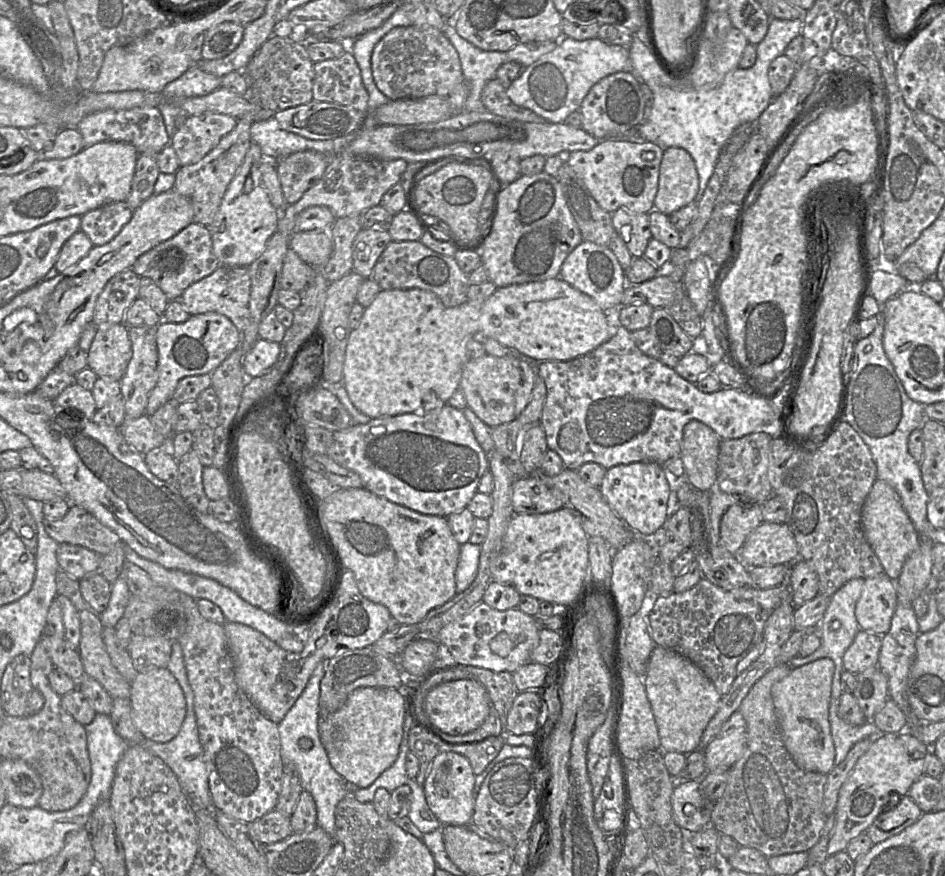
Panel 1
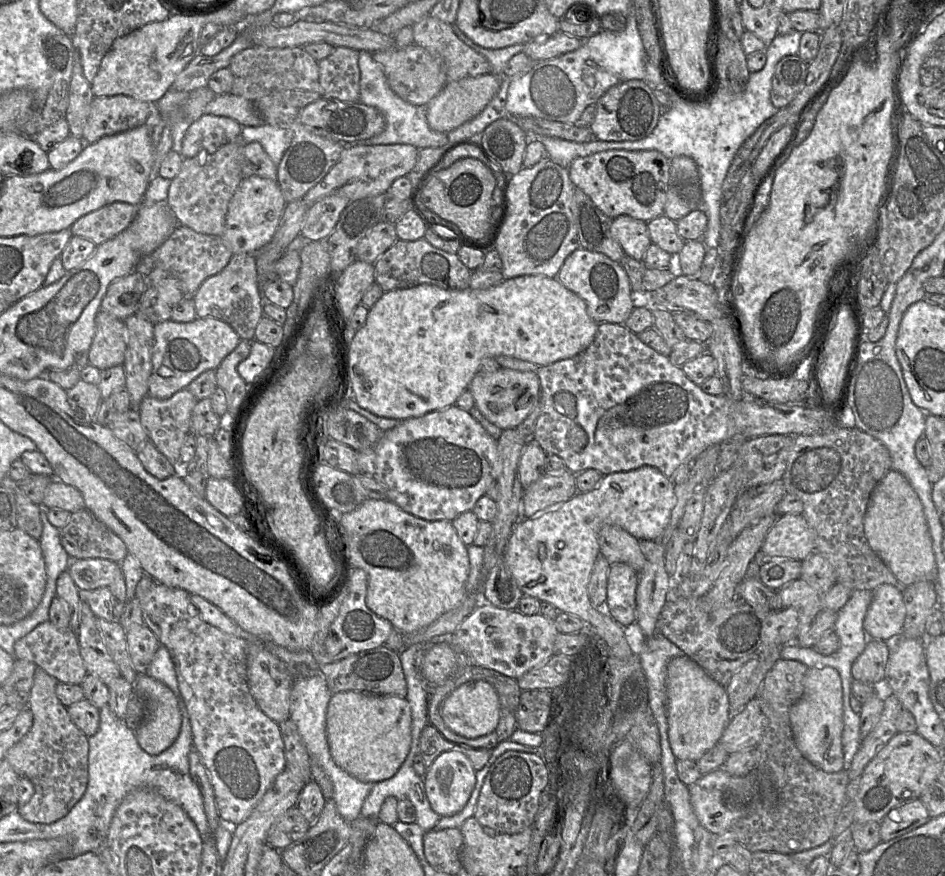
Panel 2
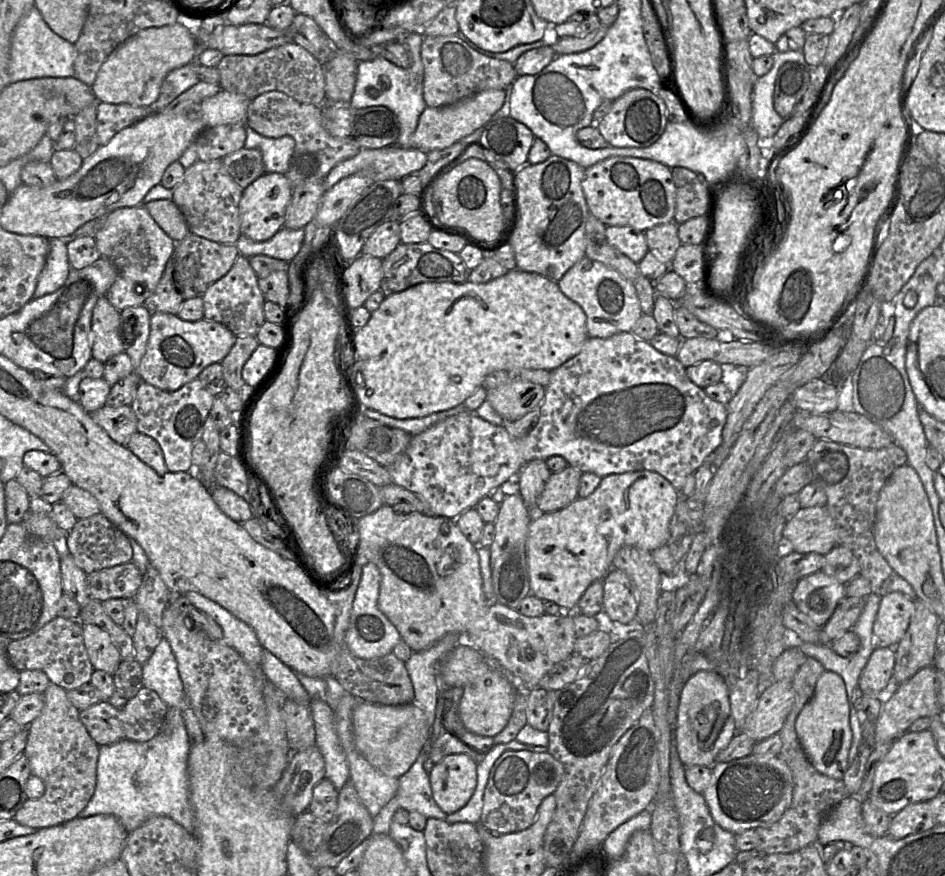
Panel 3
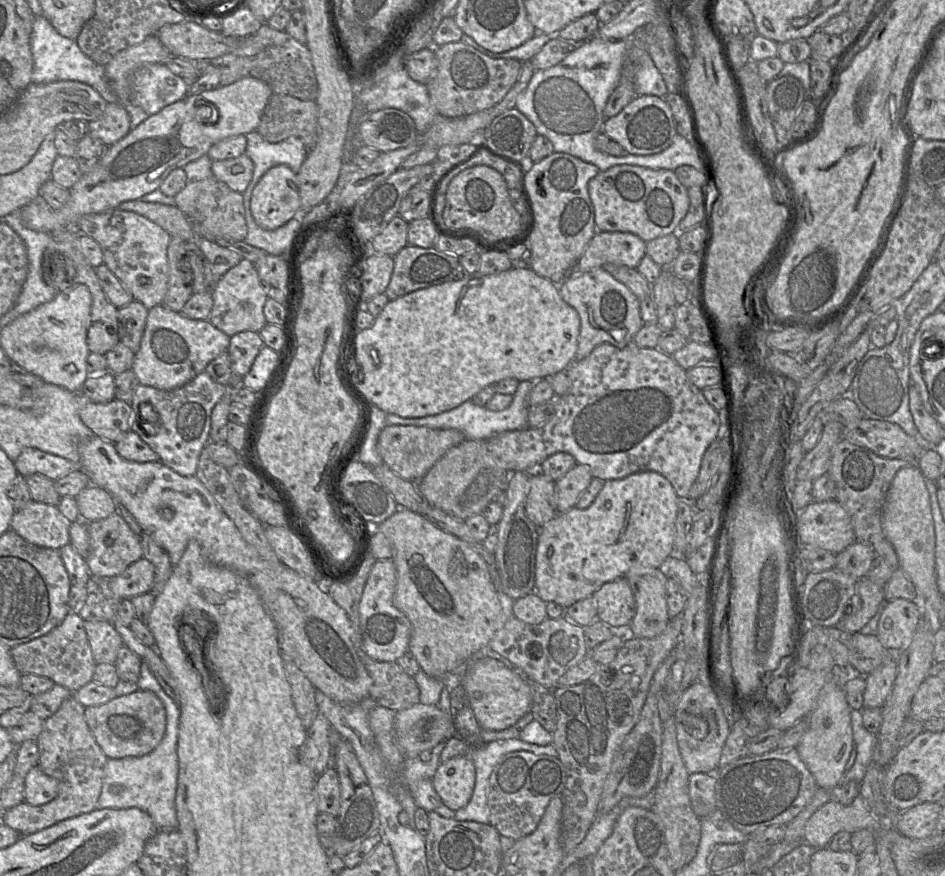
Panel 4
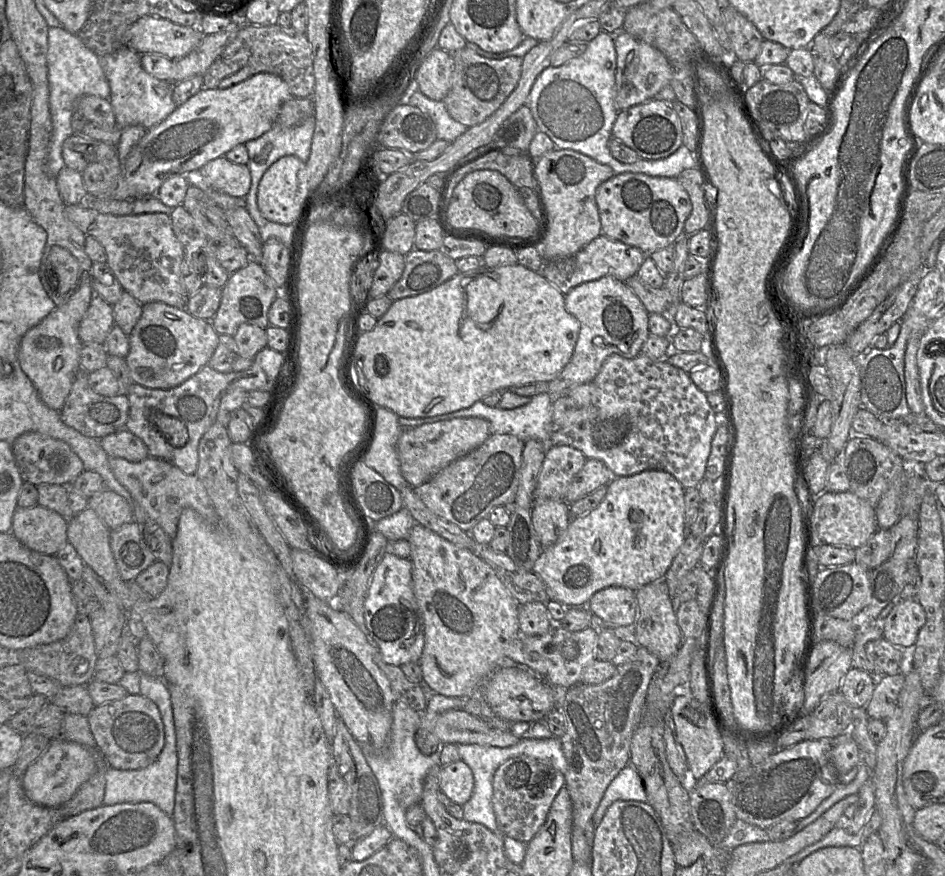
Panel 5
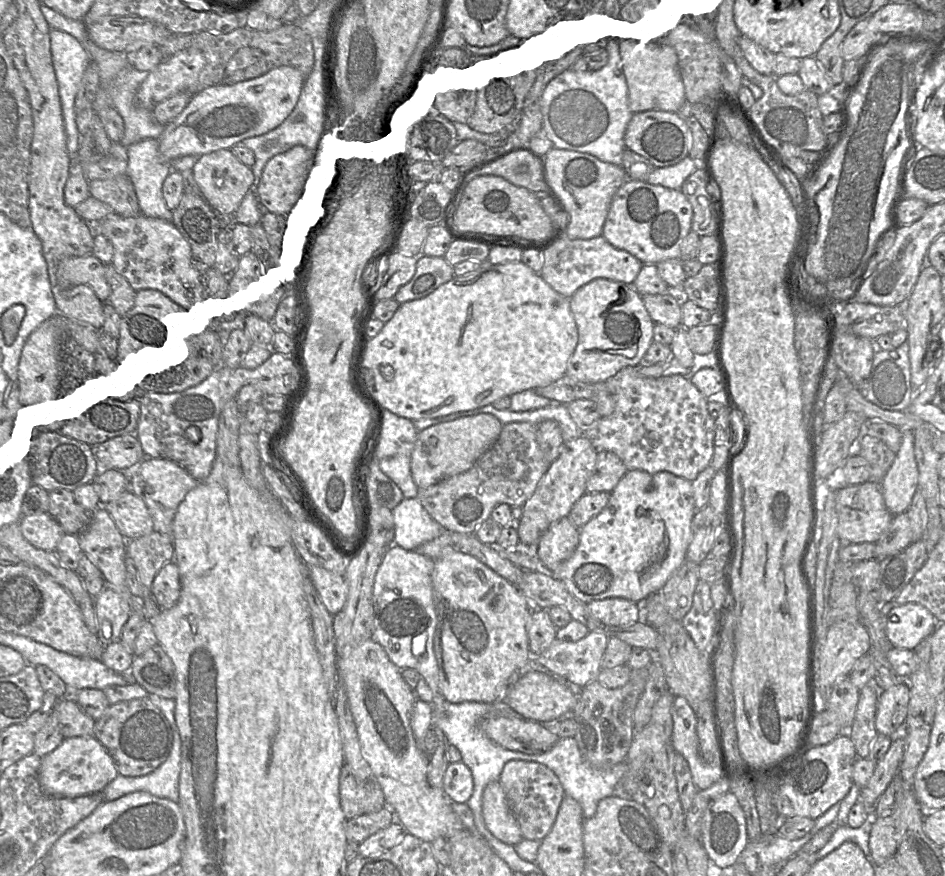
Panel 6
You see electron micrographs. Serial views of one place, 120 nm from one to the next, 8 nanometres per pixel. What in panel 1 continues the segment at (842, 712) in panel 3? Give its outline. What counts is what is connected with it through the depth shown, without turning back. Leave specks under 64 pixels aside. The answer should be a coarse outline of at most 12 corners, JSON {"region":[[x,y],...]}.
{"region":[[835,664],[793,668],[771,689],[796,765],[835,767]]}

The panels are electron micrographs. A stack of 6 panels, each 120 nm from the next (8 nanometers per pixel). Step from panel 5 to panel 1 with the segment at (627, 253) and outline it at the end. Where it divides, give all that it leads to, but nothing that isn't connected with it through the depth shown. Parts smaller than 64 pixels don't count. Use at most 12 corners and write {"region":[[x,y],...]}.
{"region":[[611,213],[612,225],[633,258],[652,238],[648,214]]}

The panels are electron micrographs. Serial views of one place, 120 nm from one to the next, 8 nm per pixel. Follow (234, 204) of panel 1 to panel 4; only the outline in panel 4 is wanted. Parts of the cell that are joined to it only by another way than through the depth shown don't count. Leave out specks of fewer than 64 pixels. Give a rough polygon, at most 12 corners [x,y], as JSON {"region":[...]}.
{"region":[[270,168],[253,189],[258,226],[275,230],[302,212],[297,173]]}

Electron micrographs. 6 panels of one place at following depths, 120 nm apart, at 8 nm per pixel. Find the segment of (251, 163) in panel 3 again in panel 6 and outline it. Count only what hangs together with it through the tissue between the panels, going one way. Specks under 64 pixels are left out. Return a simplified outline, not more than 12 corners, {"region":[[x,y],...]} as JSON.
{"region":[[230,149],[199,157],[193,175],[215,213],[234,216],[254,185]]}

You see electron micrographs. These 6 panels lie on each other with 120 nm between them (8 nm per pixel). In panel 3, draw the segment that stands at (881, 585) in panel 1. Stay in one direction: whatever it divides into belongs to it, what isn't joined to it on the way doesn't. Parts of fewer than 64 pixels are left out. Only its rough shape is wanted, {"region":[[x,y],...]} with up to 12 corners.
{"region":[[881,596],[873,624],[874,648],[899,644],[914,600]]}

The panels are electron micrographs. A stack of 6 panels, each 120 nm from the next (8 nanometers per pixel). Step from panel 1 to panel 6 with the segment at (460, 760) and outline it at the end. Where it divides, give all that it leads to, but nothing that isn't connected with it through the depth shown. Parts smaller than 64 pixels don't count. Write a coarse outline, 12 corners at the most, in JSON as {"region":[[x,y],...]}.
{"region":[[450,763],[443,790],[452,802],[467,804],[474,792],[471,770]]}

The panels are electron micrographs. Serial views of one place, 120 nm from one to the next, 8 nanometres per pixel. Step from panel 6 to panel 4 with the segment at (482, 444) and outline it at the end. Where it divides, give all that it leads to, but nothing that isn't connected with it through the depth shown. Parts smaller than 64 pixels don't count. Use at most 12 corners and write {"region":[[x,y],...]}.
{"region":[[387,425],[383,464],[417,483],[465,439],[456,429]]}

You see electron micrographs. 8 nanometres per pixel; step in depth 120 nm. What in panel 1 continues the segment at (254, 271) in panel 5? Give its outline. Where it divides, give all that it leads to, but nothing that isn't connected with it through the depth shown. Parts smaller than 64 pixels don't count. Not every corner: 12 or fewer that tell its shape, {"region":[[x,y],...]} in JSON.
{"region":[[220,266],[179,300],[191,316],[217,312],[242,333],[248,267]]}

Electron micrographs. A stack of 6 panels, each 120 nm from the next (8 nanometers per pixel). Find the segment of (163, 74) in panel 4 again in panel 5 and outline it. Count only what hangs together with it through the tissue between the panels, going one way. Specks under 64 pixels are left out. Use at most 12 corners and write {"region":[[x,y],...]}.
{"region":[[128,47],[100,56],[117,127],[150,129],[177,107],[174,85]]}

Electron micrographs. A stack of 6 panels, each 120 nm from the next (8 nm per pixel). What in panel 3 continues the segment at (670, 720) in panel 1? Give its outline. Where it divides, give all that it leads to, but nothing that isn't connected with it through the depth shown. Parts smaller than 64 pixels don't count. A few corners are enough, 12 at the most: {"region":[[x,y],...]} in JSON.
{"region":[[724,679],[682,688],[675,743],[684,767],[712,767],[736,733]]}

